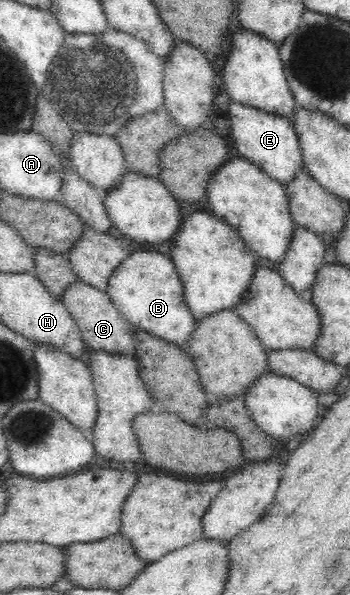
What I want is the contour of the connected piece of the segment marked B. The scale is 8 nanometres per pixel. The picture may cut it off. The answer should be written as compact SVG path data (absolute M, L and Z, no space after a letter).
M133 250L110 276L106 293L135 329L186 348L196 320L184 298L184 286L171 257L155 250Z

